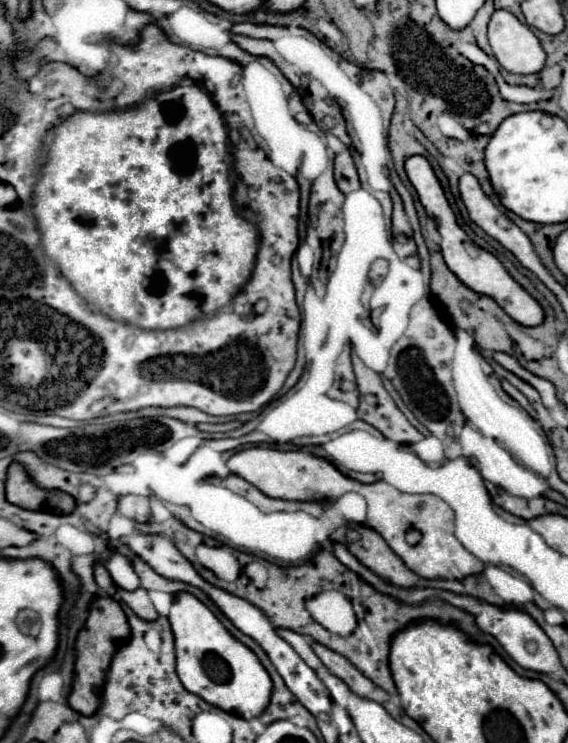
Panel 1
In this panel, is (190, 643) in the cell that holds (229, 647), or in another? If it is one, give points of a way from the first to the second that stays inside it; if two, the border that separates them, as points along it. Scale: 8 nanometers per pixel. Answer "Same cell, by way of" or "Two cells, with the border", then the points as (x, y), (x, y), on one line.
Same cell, by way of (211, 643)

